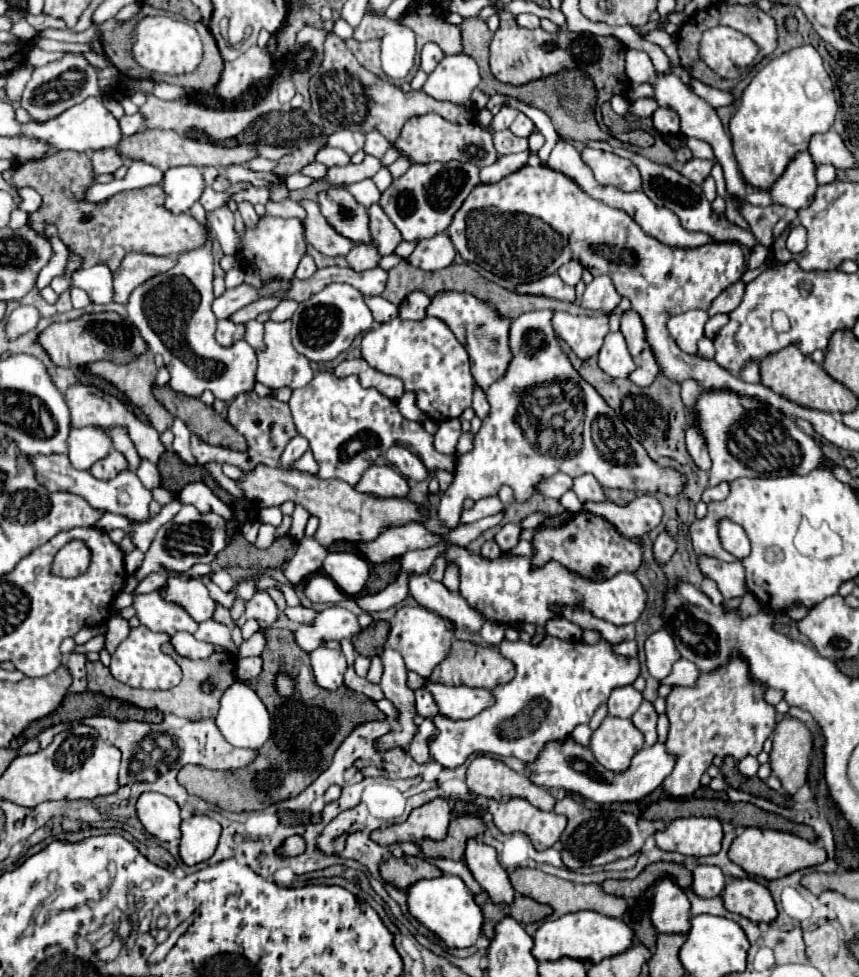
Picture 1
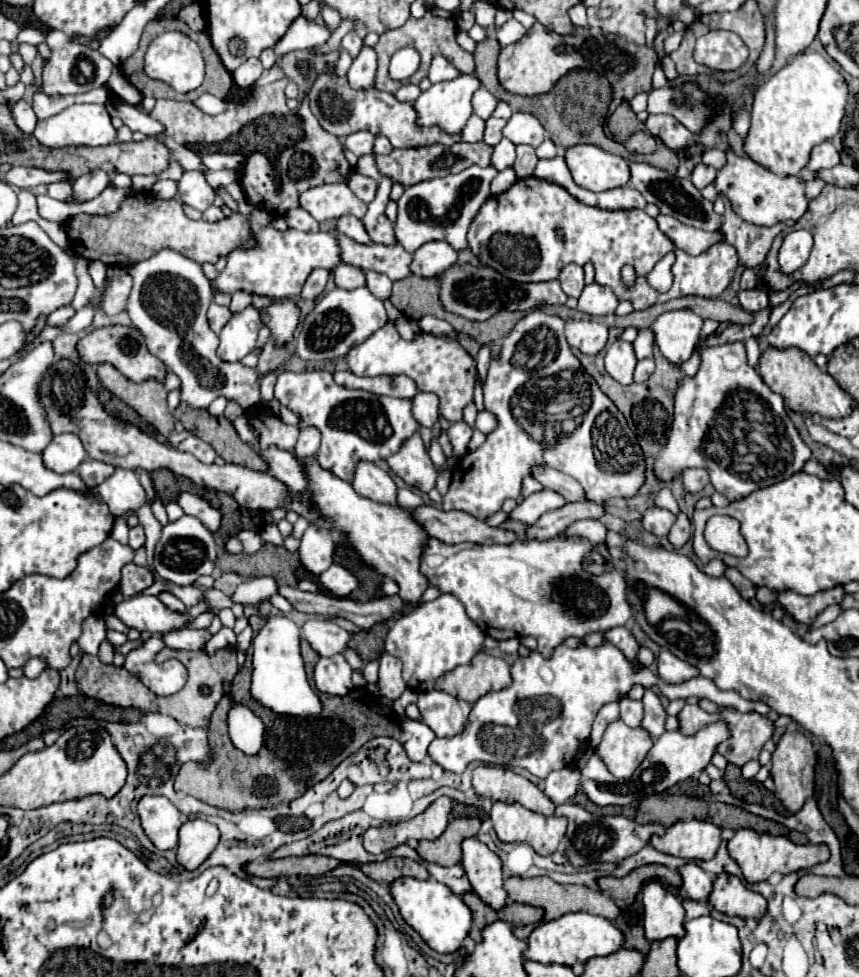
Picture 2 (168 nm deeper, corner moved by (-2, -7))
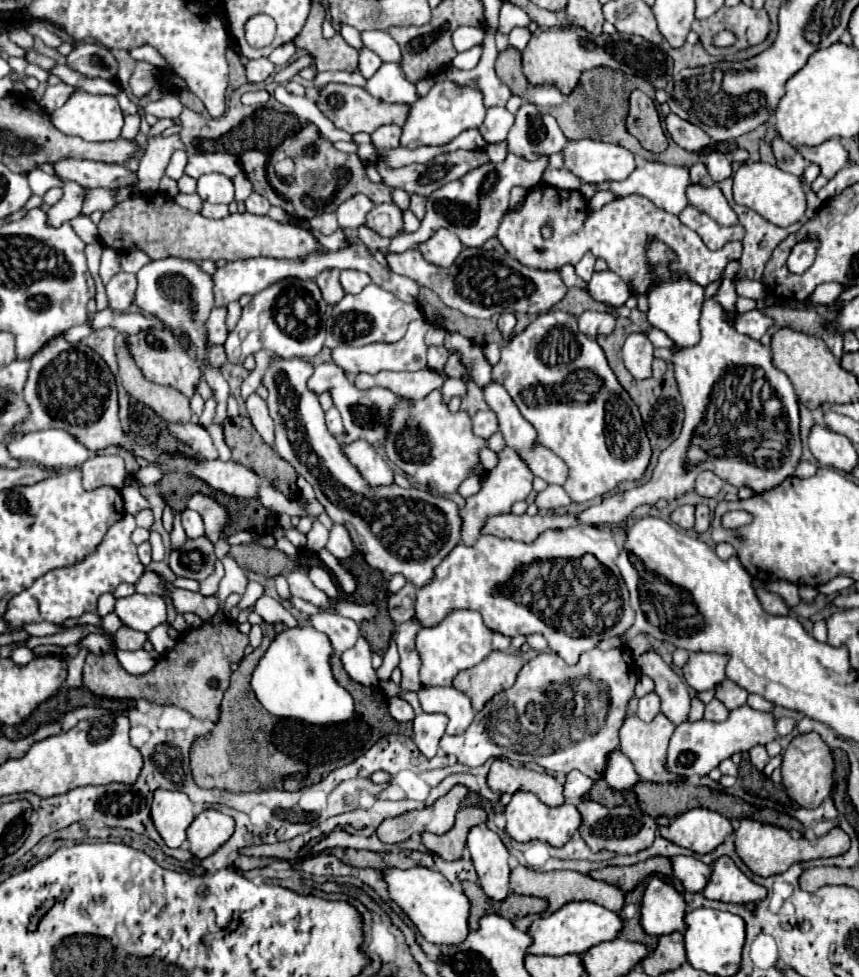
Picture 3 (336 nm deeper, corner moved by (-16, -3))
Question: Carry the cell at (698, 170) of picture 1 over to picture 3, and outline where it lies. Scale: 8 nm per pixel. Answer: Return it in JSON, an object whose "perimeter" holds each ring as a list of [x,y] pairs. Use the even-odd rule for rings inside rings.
{"perimeter":[[[712,152],[708,158],[706,158],[706,168],[710,172],[710,178],[714,182],[722,182],[726,178],[732,176],[732,164],[730,164],[730,158],[722,152]]]}

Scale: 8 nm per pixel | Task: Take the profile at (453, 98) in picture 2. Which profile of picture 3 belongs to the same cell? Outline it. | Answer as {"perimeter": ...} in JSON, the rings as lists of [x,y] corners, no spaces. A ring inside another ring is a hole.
{"perimeter":[[[450,80],[438,82],[424,98],[416,102],[416,106],[410,108],[410,116],[402,128],[400,146],[414,150],[424,144],[434,144],[434,146],[446,144],[452,138],[456,138],[460,132],[478,128],[480,122],[484,122],[484,114],[486,114],[486,108],[482,104],[480,90],[472,86],[456,86]]]}

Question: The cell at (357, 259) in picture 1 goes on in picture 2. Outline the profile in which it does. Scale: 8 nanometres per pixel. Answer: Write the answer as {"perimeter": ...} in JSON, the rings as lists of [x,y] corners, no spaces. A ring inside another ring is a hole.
{"perimeter":[[[342,264],[342,266],[336,266],[332,270],[334,274],[334,282],[338,288],[344,288],[344,290],[354,290],[354,288],[360,288],[366,284],[366,278],[364,278],[364,272],[356,266],[350,266],[350,264]]]}

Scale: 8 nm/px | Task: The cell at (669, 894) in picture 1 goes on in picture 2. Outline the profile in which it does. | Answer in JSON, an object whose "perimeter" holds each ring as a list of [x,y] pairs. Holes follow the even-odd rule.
{"perimeter":[[[646,882],[642,888],[642,904],[646,940],[664,940],[668,936],[682,938],[684,910],[672,892],[668,892],[660,882]]]}

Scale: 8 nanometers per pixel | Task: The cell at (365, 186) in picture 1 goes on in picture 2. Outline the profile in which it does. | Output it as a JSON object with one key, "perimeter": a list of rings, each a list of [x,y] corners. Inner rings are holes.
{"perimeter":[[[342,184],[306,190],[306,194],[300,198],[300,206],[308,210],[318,222],[338,220],[344,214],[352,214],[356,218],[362,218],[366,214],[366,204],[348,186]]]}

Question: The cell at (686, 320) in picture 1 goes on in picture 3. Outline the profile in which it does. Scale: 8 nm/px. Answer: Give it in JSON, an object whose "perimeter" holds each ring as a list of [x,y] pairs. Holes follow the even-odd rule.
{"perimeter":[[[652,240],[650,244],[650,250],[648,250],[648,264],[650,268],[656,272],[656,282],[654,286],[648,290],[648,306],[650,310],[646,312],[650,324],[662,332],[668,334],[668,338],[672,338],[680,348],[688,348],[688,346],[696,346],[696,342],[700,342],[700,310],[702,310],[702,304],[704,304],[704,288],[690,282],[690,280],[678,280],[674,282],[670,278],[670,272],[668,272],[668,262],[674,260],[674,254],[672,250],[662,244],[662,242],[656,242]]]}

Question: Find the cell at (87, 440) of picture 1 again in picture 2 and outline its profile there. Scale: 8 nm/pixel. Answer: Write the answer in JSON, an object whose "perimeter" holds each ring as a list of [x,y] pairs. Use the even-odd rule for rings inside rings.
{"perimeter":[[[58,434],[52,436],[50,444],[42,450],[44,466],[58,472],[74,472],[82,460],[86,460],[86,450],[80,442],[80,438],[74,438],[74,434]]]}

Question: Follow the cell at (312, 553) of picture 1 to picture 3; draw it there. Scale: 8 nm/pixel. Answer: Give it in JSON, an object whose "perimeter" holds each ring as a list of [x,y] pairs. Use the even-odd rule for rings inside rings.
{"perimeter":[[[334,524],[334,526],[332,526],[332,530],[330,530],[330,540],[328,540],[328,544],[326,544],[326,550],[328,550],[330,554],[334,554],[338,560],[344,560],[344,558],[352,556],[354,544],[352,544],[352,540],[350,540],[350,536],[348,536],[348,530],[346,530],[344,526],[340,526],[340,524]]]}

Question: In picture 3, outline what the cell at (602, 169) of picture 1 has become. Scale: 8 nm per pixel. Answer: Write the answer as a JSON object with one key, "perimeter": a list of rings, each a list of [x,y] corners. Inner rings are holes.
{"perimeter":[[[584,138],[566,144],[564,166],[586,184],[600,184],[628,178],[636,168],[636,162],[634,154],[618,144]]]}

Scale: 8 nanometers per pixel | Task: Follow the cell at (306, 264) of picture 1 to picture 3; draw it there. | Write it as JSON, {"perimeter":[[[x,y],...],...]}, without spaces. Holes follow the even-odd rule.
{"perimeter":[[[330,268],[330,270],[320,272],[320,274],[314,278],[314,282],[318,284],[318,288],[320,288],[320,292],[322,292],[322,296],[324,296],[324,300],[326,300],[328,304],[336,304],[336,302],[340,302],[340,300],[344,298],[344,290],[342,290],[342,286],[340,286],[338,276],[340,276],[340,270]]]}

